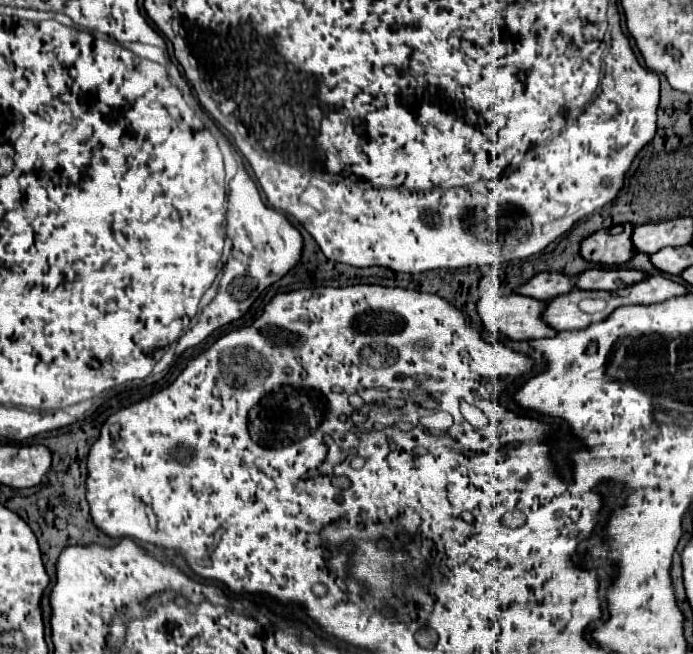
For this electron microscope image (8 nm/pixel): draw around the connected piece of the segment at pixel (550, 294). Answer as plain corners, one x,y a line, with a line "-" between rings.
539,273
533,279
529,279
525,285
521,285
517,289
517,293
527,295
527,297
535,297
541,301
549,301
555,299
559,295
567,295
575,289
571,277
561,275
561,273

